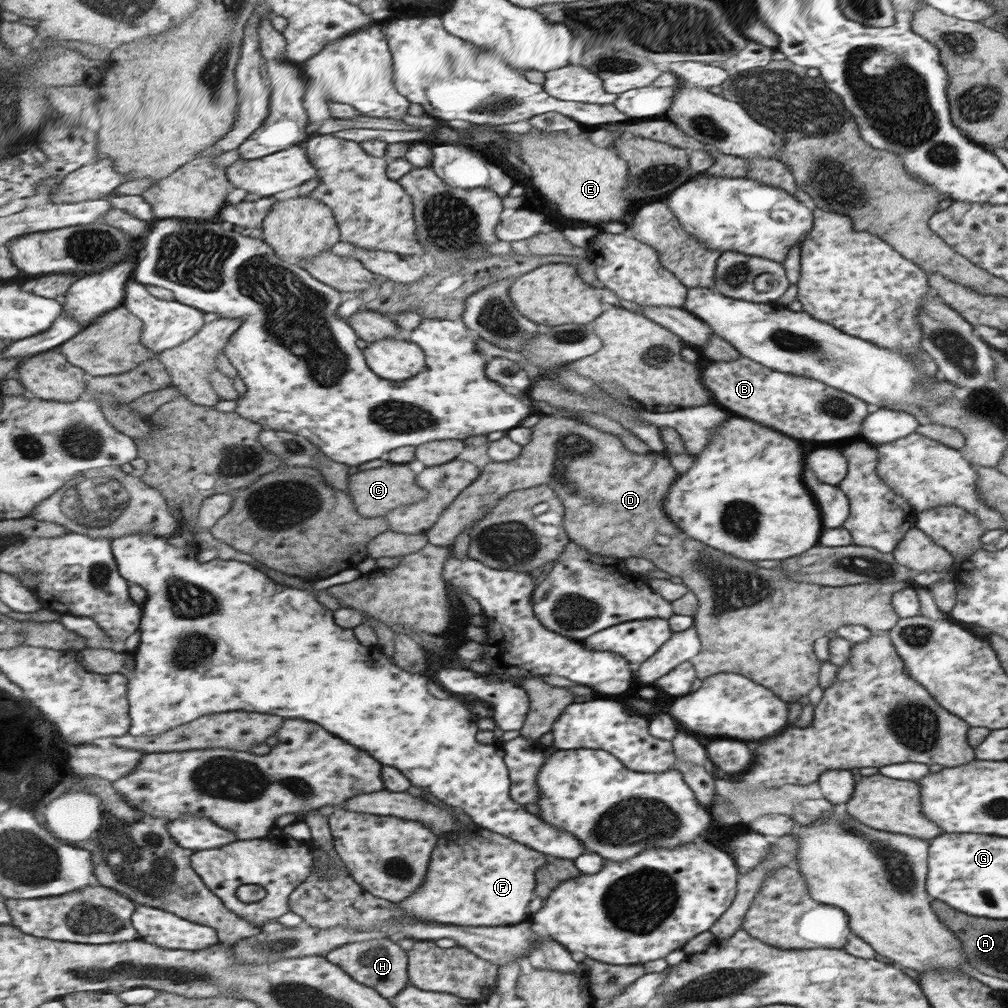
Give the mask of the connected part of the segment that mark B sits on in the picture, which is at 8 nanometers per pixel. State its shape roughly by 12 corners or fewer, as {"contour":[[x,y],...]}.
{"contour":[[750,358],[710,362],[730,414],[795,440],[859,434],[866,402]]}

